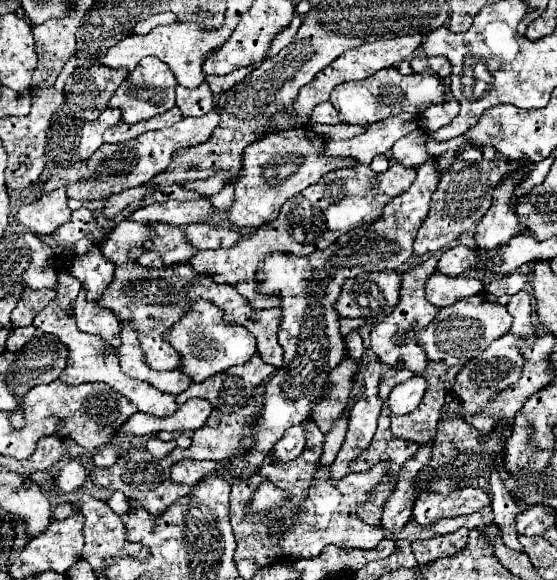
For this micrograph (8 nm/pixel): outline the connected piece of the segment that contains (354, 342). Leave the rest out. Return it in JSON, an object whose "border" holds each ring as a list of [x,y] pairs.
{"border":[[[350,332],[348,334],[348,338],[346,338],[346,354],[352,358],[352,360],[356,360],[356,362],[360,362],[360,358],[362,358],[362,354],[364,354],[364,346],[362,346],[362,338],[360,338],[360,334],[358,332]]]}

